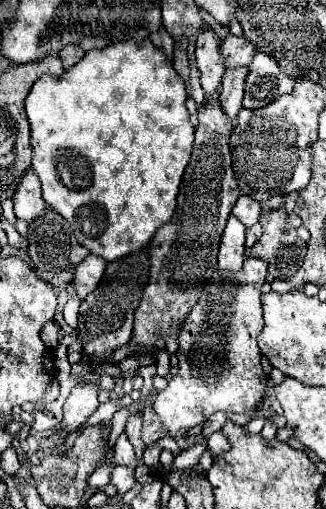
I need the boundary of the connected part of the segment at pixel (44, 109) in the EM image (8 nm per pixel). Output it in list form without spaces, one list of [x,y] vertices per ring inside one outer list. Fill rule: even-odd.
[[[129,39],[129,41],[111,43],[105,49],[89,51],[77,65],[73,65],[73,69],[67,69],[61,77],[49,77],[49,75],[39,77],[33,85],[33,89],[29,91],[27,101],[25,101],[25,111],[27,111],[29,125],[31,125],[29,127],[31,129],[31,149],[33,149],[31,169],[41,179],[45,203],[51,205],[57,213],[61,213],[73,225],[77,241],[83,247],[87,247],[93,255],[99,255],[105,261],[115,261],[119,257],[125,257],[127,253],[135,253],[151,241],[155,231],[161,225],[165,225],[165,221],[169,221],[173,217],[181,177],[183,177],[183,171],[191,157],[193,133],[195,133],[195,129],[189,121],[189,111],[185,107],[185,99],[187,99],[185,81],[173,69],[173,63],[165,57],[165,53],[151,43],[151,39],[145,39],[141,45],[135,39]]]

